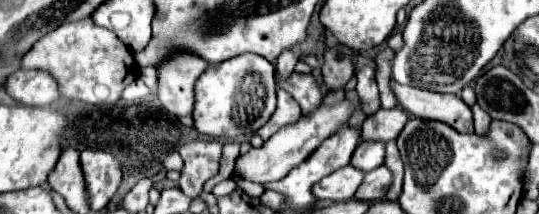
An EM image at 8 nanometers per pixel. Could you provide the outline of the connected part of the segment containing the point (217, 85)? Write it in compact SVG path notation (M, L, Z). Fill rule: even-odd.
M240 54L222 64L210 64L194 86L194 128L200 134L222 140L254 136L276 110L274 66L258 54Z

